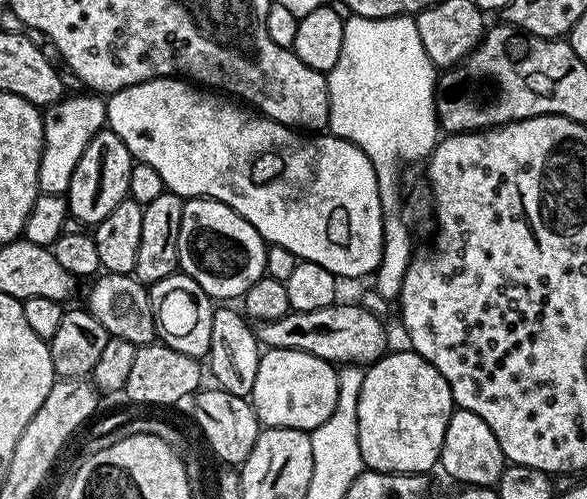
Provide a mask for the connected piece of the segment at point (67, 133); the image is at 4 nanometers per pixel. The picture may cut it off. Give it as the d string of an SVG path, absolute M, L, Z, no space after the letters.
M69 94L43 112L44 116L44 148L38 169L40 190L46 195L64 195L70 185L70 177L74 177L74 165L86 153L86 145L99 131L106 127L106 103L99 94Z

